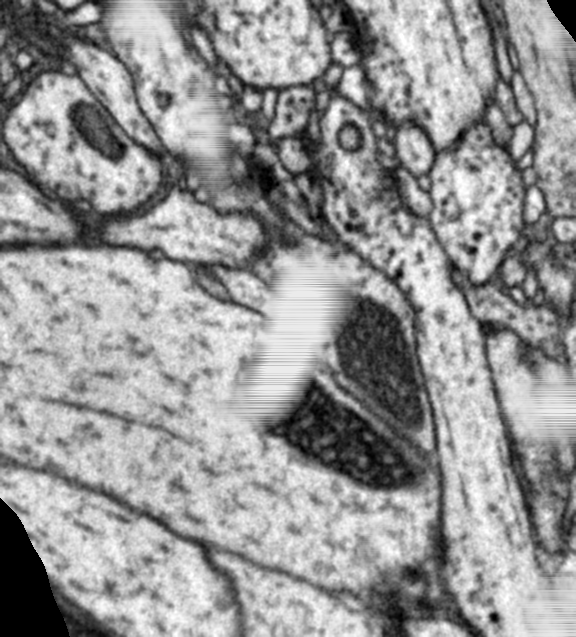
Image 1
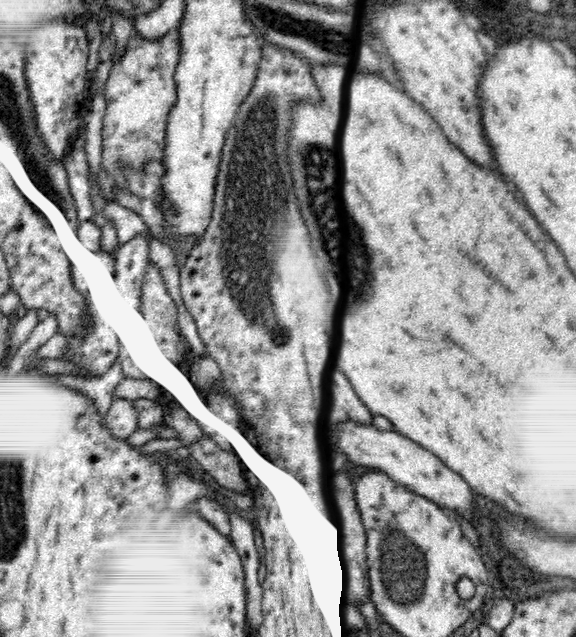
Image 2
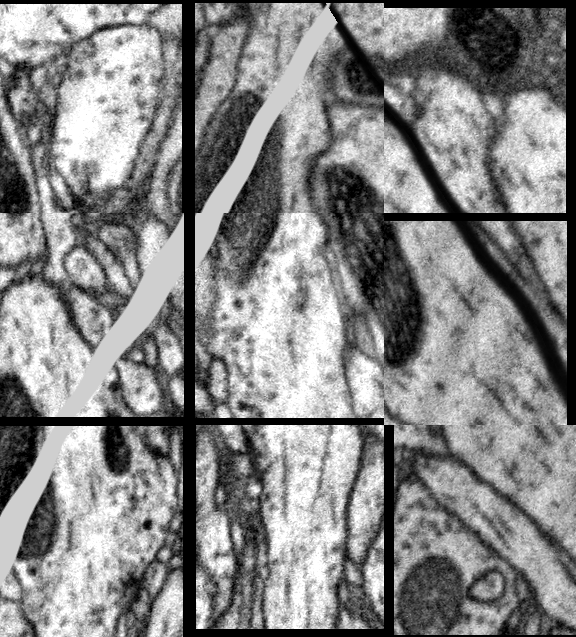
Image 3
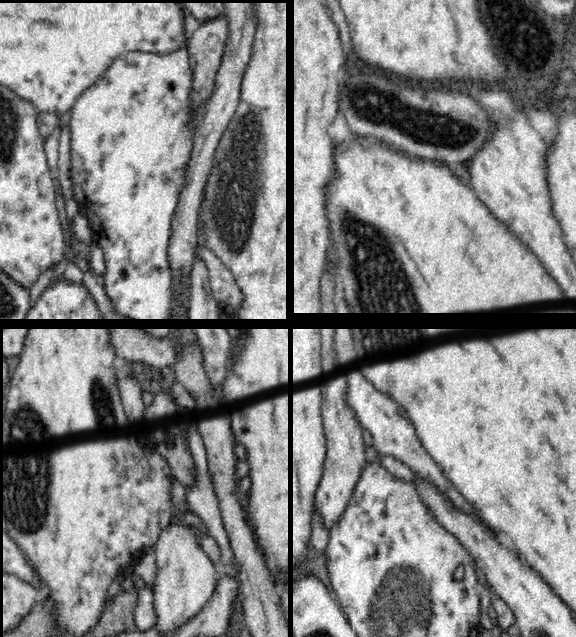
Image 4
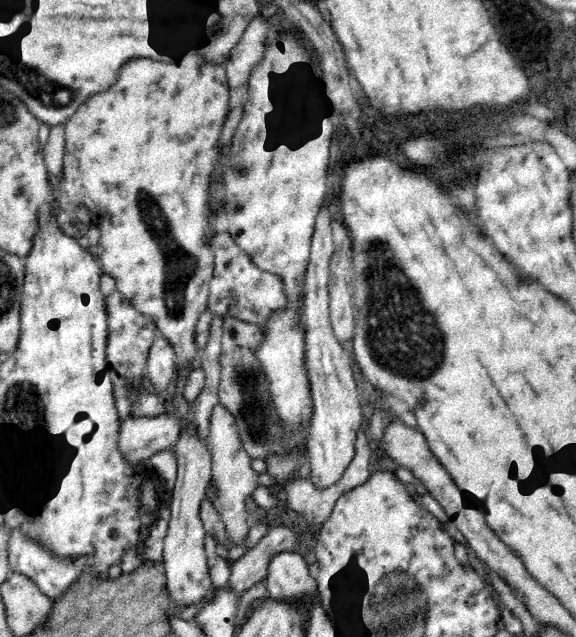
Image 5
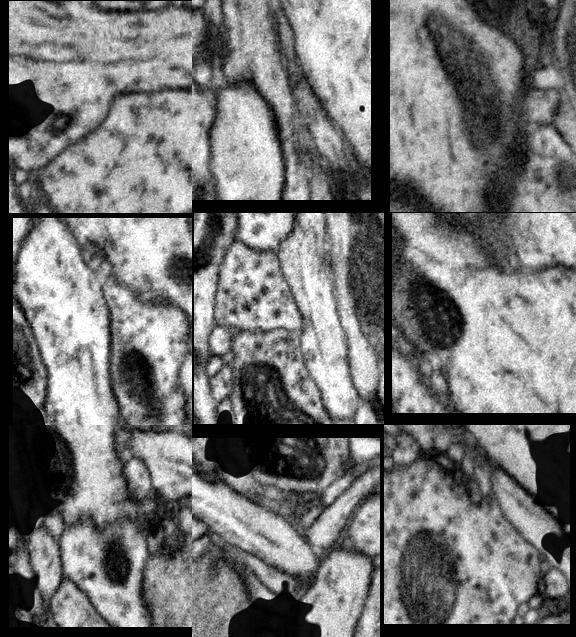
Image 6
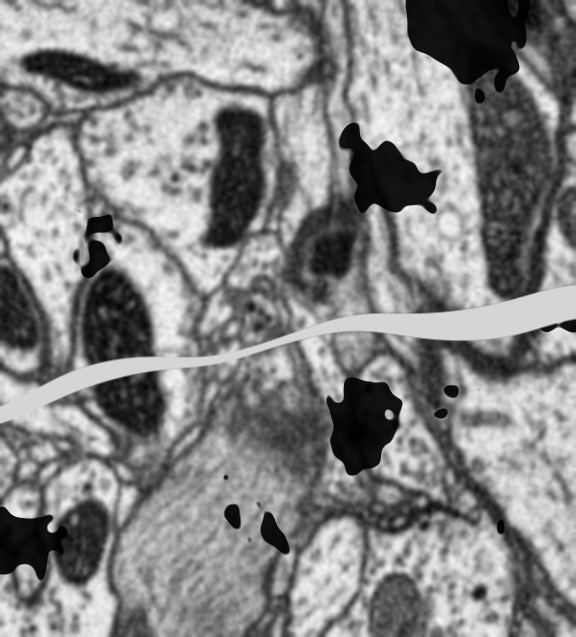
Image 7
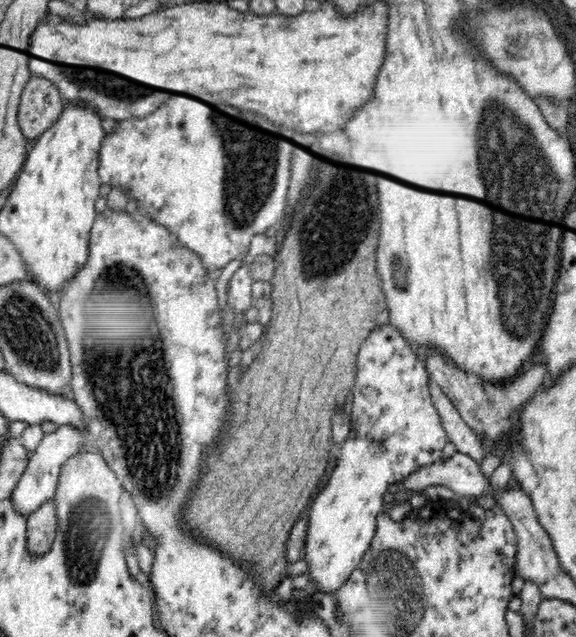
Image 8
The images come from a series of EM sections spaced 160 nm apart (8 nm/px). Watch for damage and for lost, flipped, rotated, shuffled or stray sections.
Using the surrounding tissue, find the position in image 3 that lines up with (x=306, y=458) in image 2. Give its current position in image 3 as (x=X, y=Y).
(x=298, y=463)

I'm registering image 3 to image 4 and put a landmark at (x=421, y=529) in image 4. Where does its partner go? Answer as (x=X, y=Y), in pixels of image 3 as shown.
(x=453, y=535)

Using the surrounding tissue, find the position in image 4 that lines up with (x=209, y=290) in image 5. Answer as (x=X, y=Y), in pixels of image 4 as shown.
(x=209, y=306)

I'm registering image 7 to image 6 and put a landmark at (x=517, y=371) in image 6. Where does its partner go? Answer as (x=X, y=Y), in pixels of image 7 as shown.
(x=502, y=431)

